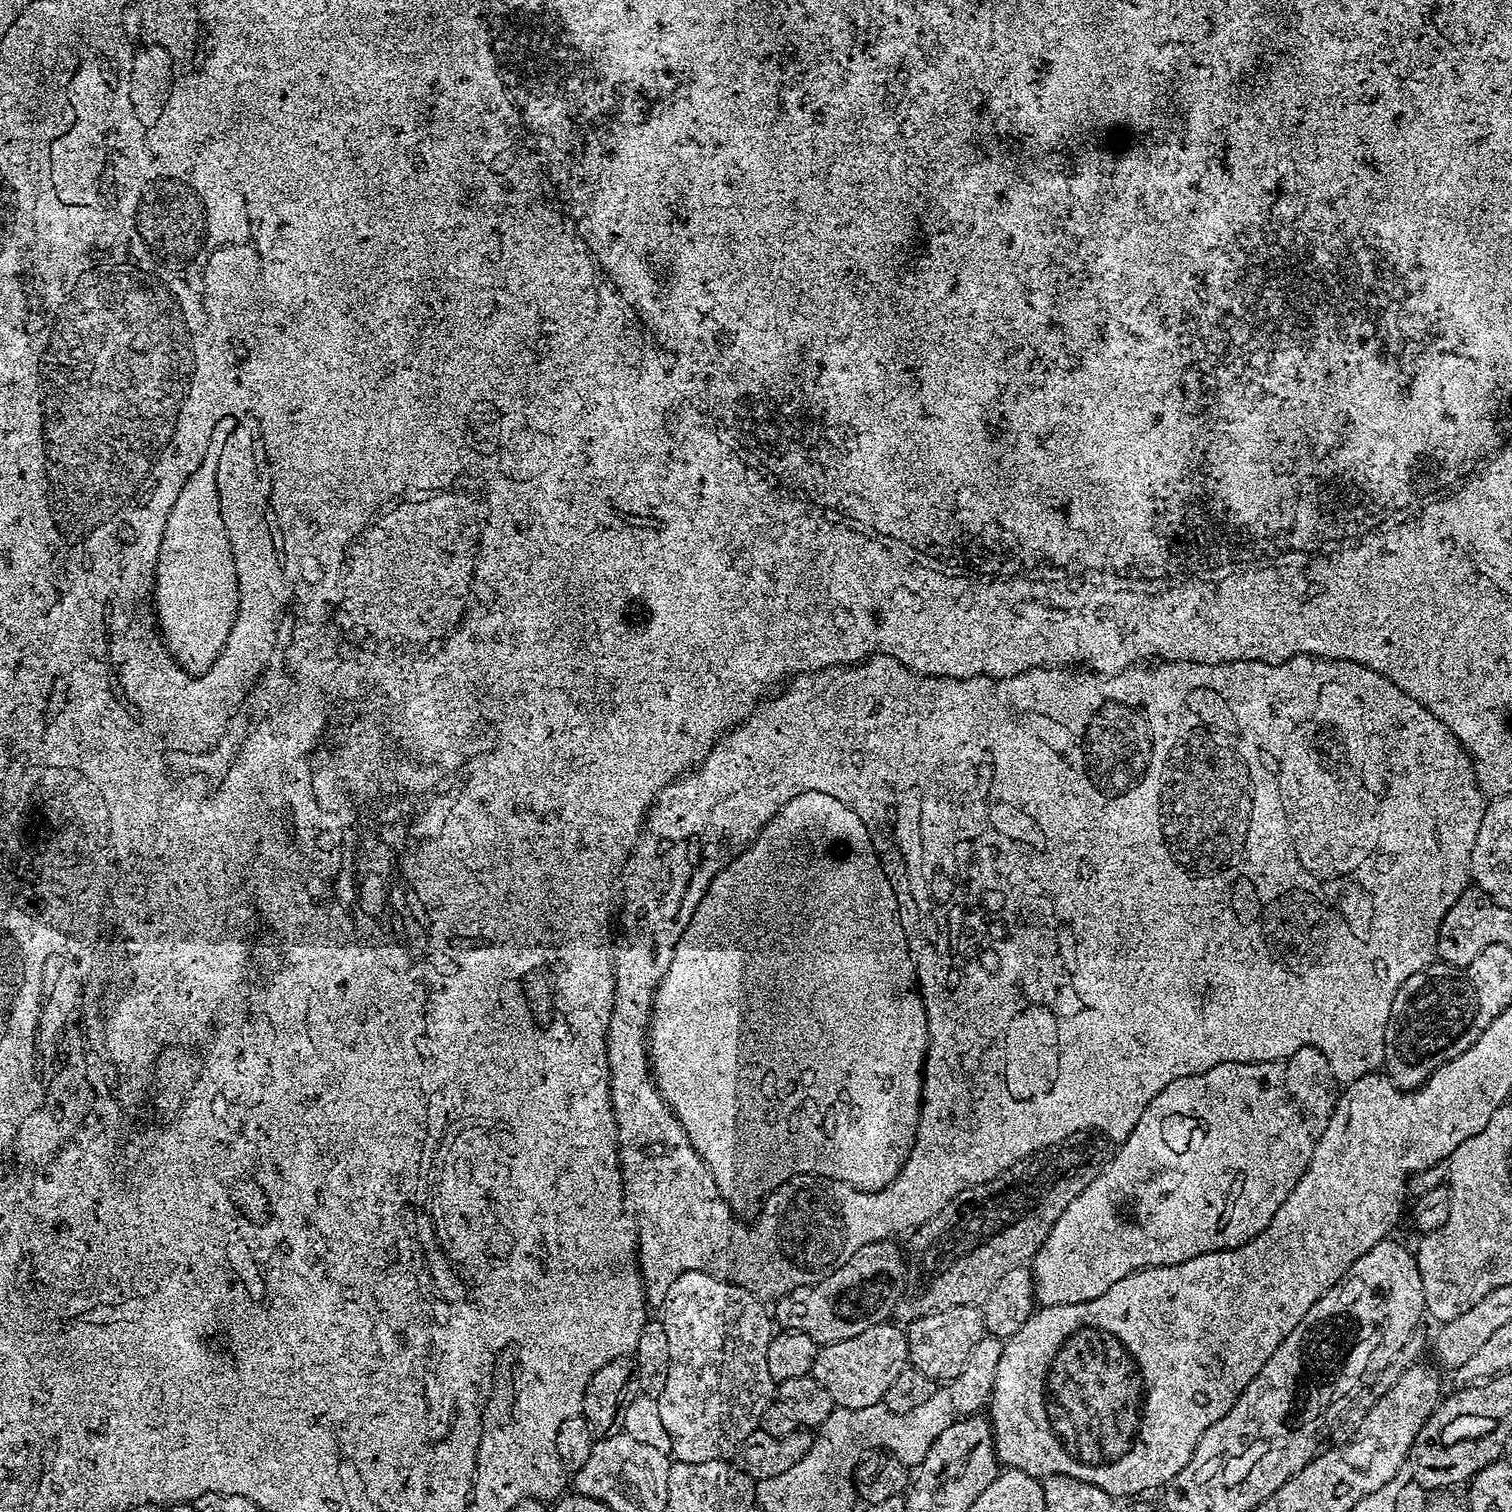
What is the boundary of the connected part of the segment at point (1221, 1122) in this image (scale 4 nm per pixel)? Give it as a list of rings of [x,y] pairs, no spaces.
[[[1305,1046],[1287,1053],[1280,1076],[1276,1073],[1278,1064],[1275,1060],[1227,1060],[1205,1072],[1179,1076],[1177,1080],[1170,1082],[1170,1086],[1166,1086],[1166,1090],[1159,1092],[1146,1106],[1142,1118],[1138,1118],[1138,1126],[1134,1126],[1132,1133],[1115,1149],[1112,1161],[1102,1169],[1098,1178],[1094,1178],[1094,1182],[1090,1182],[1090,1186],[1086,1186],[1086,1190],[1082,1190],[1082,1194],[1078,1194],[1078,1198],[1074,1198],[1074,1202],[1066,1206],[1062,1218],[1054,1222],[1043,1249],[1034,1257],[1035,1279],[1041,1285],[1049,1284],[1052,1288],[1103,1290],[1133,1271],[1137,1263],[1135,1260],[1139,1256],[1144,1256],[1163,1244],[1176,1244],[1179,1240],[1208,1240],[1211,1236],[1225,1236],[1228,1239],[1225,1241],[1228,1242],[1243,1242],[1261,1232],[1270,1218],[1278,1214],[1278,1206],[1286,1202],[1302,1174],[1312,1165],[1316,1147],[1338,1107],[1338,1088],[1336,1092],[1336,1076],[1332,1073],[1332,1064],[1322,1049],[1311,1047]]]

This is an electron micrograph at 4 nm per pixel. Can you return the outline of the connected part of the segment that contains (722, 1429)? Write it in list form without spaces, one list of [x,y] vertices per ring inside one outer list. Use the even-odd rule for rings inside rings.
[[[690,1269],[688,1272],[678,1274],[678,1278],[674,1278],[674,1282],[668,1291],[668,1299],[666,1301],[666,1309],[668,1308],[666,1323],[670,1329],[670,1358],[672,1359],[672,1365],[670,1366],[670,1374],[664,1383],[662,1395],[659,1397],[659,1402],[667,1439],[672,1439],[672,1448],[670,1447],[670,1452],[676,1460],[702,1461],[718,1460],[727,1457],[729,1454],[732,1454],[728,1452],[734,1451],[735,1448],[737,1451],[737,1449],[743,1445],[744,1439],[746,1439],[755,1428],[761,1427],[768,1406],[772,1403],[774,1393],[778,1388],[777,1381],[773,1380],[770,1374],[770,1362],[768,1361],[770,1342],[774,1335],[774,1320],[770,1315],[769,1305],[767,1308],[763,1302],[765,1303],[751,1288],[744,1288],[741,1284],[733,1284],[731,1280],[715,1272]]]

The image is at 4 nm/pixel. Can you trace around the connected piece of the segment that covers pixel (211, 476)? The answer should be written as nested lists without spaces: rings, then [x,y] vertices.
[[[229,421],[218,422],[208,443],[208,453],[204,461],[190,474],[182,486],[168,521],[162,525],[160,554],[156,563],[156,587],[154,589],[154,612],[162,629],[168,651],[176,658],[176,663],[189,674],[206,671],[222,654],[230,638],[230,630],[240,609],[240,574],[236,569],[236,550],[228,522],[224,518],[224,502],[220,492],[220,459],[228,444]]]

